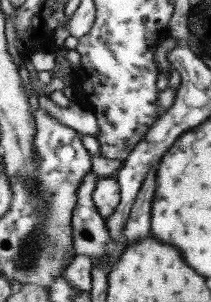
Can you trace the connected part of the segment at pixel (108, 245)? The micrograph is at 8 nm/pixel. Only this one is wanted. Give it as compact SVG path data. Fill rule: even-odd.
M91 171L78 190L78 203L73 216L75 254L89 256L92 260L104 260L112 266L120 262L127 242L116 243L112 239L106 220L98 212L93 193L100 178Z

